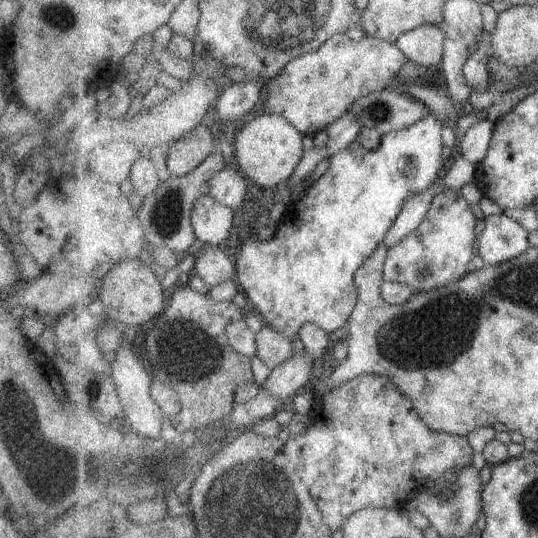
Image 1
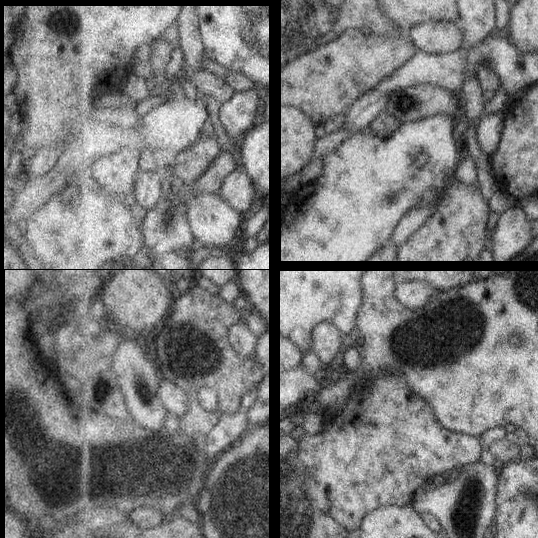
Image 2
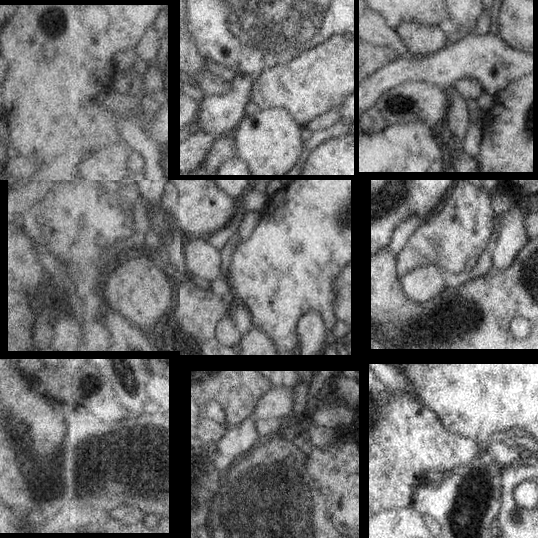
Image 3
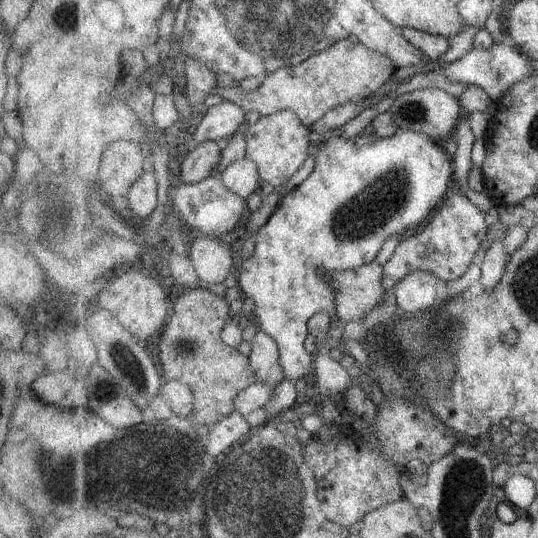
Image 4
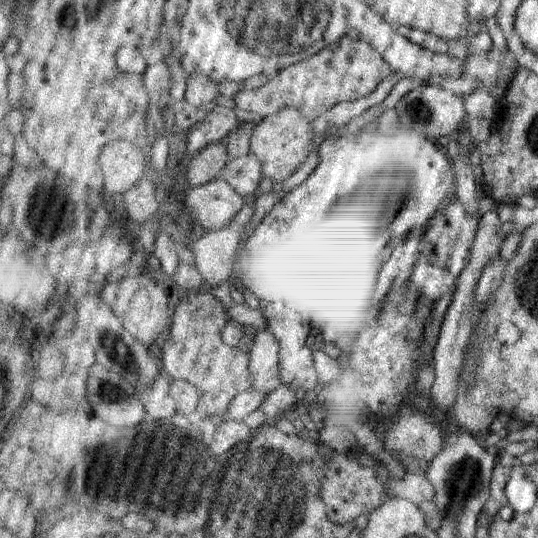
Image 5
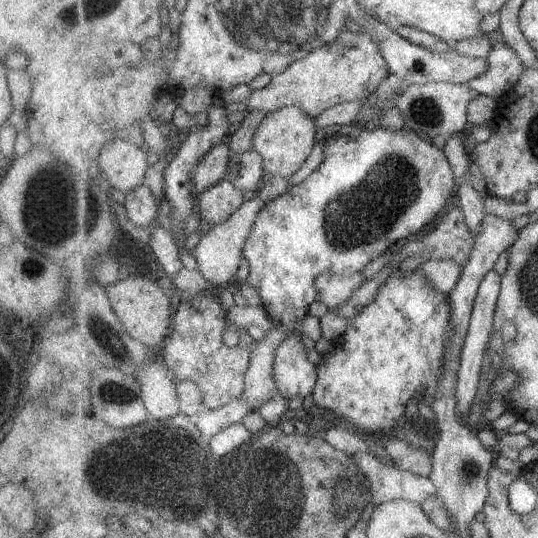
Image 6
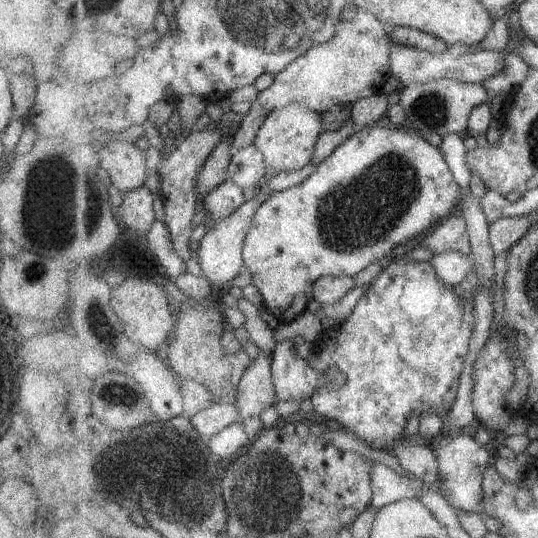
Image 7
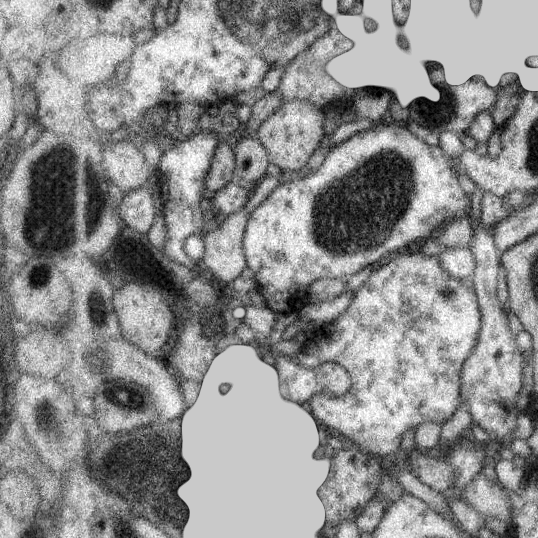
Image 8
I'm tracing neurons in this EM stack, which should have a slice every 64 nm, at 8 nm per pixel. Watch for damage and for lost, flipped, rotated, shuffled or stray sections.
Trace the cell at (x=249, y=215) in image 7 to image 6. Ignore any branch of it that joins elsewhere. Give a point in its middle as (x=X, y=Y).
(x=220, y=252)

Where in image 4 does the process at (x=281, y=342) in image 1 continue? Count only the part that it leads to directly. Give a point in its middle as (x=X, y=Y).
(x=265, y=355)

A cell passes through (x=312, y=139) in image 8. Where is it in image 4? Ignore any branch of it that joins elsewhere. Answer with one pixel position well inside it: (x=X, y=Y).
(x=280, y=144)

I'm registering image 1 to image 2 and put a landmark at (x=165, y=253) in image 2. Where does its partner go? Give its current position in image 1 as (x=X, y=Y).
(x=162, y=247)

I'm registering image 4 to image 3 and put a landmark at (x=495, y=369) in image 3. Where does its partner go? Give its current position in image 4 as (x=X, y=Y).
(x=486, y=364)

